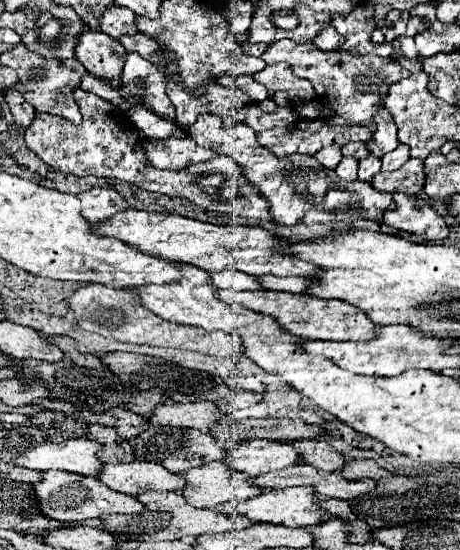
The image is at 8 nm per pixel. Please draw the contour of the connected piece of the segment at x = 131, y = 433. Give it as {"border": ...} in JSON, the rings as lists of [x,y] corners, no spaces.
{"border":[[[116,409],[116,411],[112,411],[112,415],[118,419],[116,421],[116,429],[120,431],[120,435],[122,437],[126,437],[126,439],[130,439],[130,441],[134,441],[140,433],[144,433],[148,427],[152,427],[142,415],[138,415],[138,413],[134,413],[134,411],[130,411],[130,409]]]}

